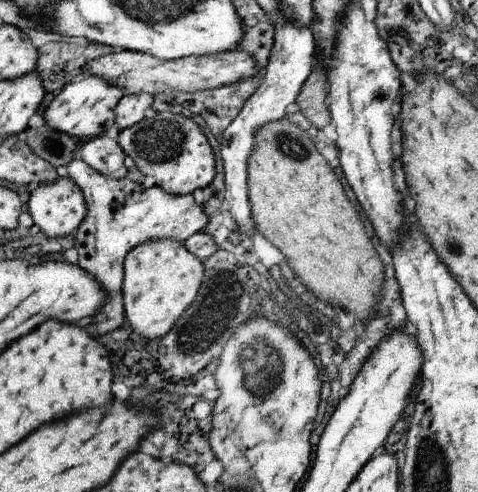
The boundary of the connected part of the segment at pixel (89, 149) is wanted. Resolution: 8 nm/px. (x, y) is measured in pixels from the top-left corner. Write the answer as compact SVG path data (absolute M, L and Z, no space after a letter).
M96 136L90 142L84 142L78 146L76 156L84 160L92 170L100 172L102 176L108 176L112 180L124 180L126 178L126 168L122 166L124 160L124 150L116 140L110 140L104 136Z

